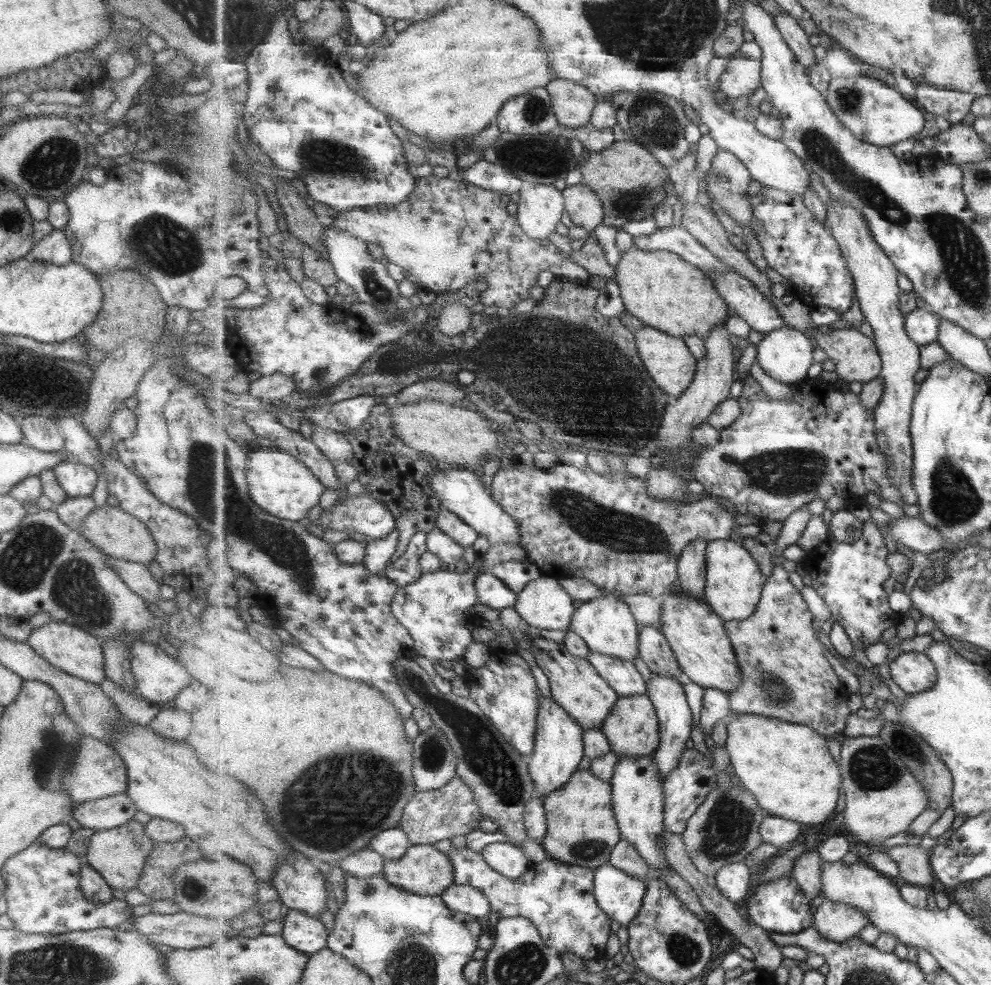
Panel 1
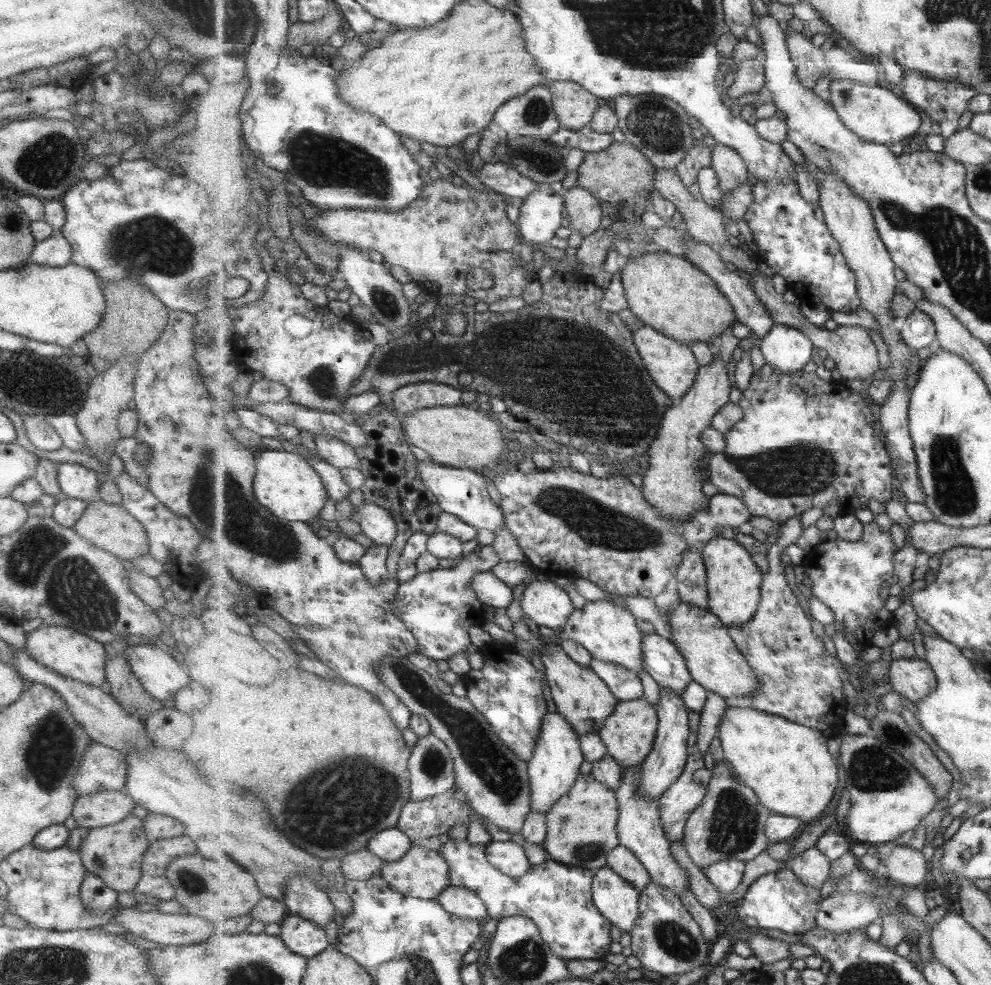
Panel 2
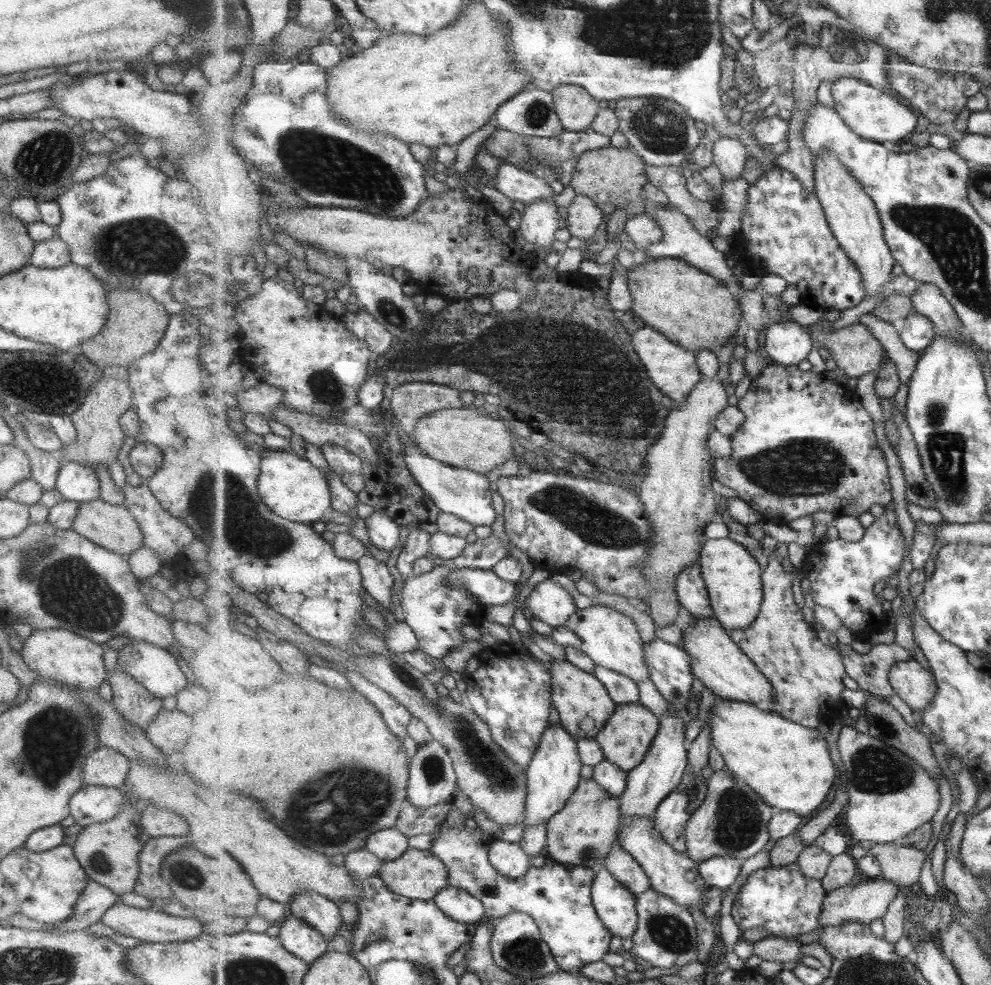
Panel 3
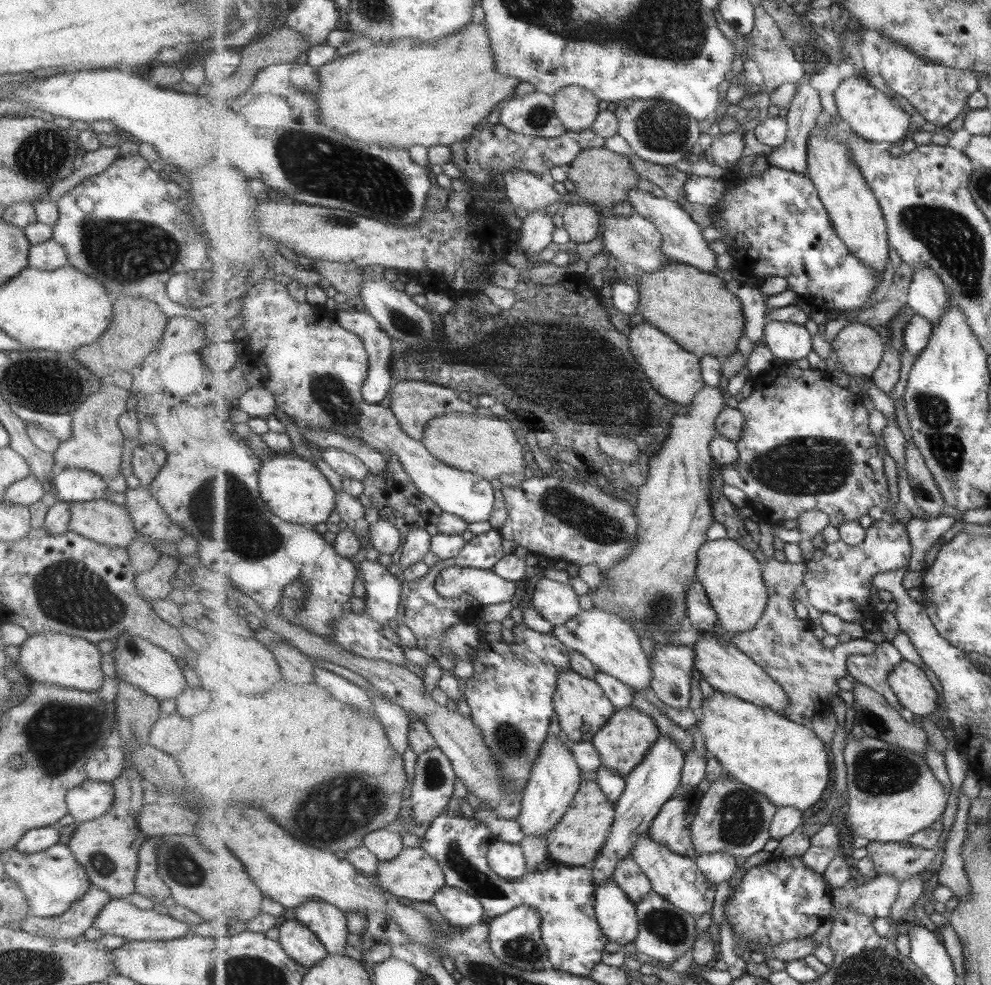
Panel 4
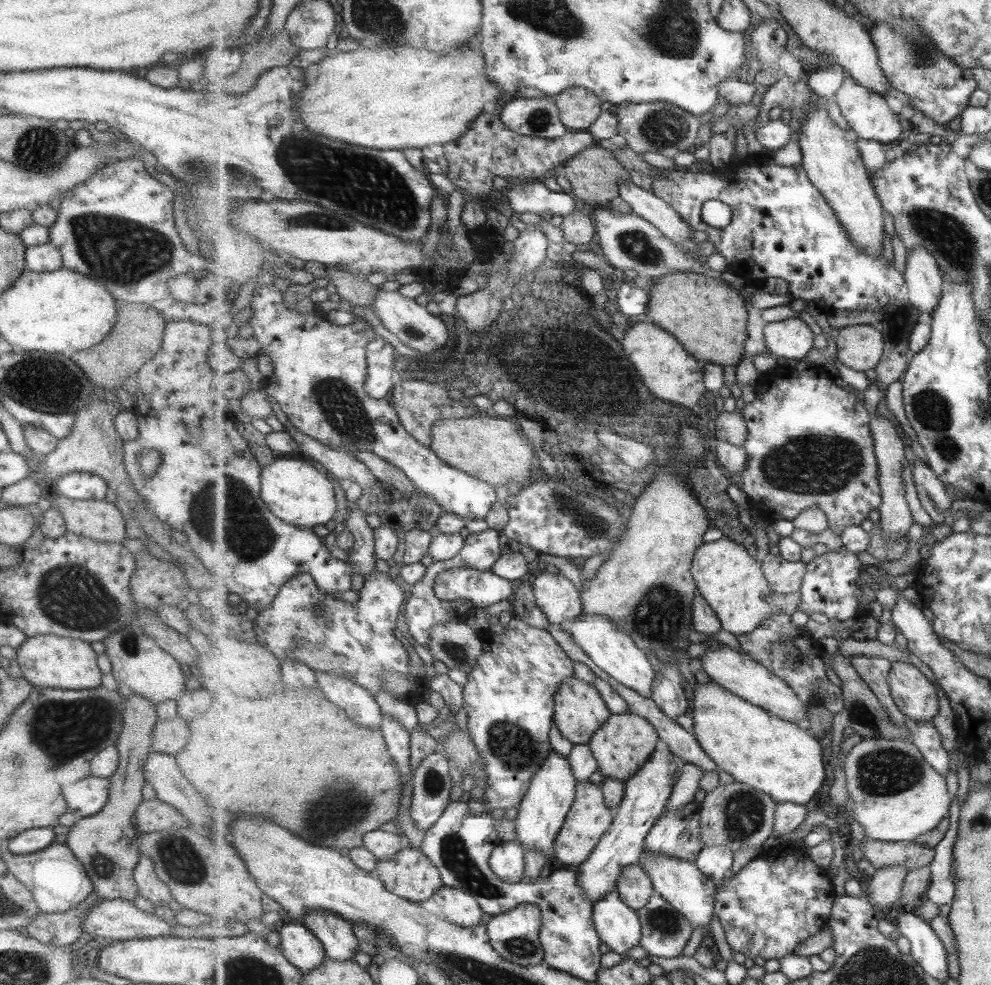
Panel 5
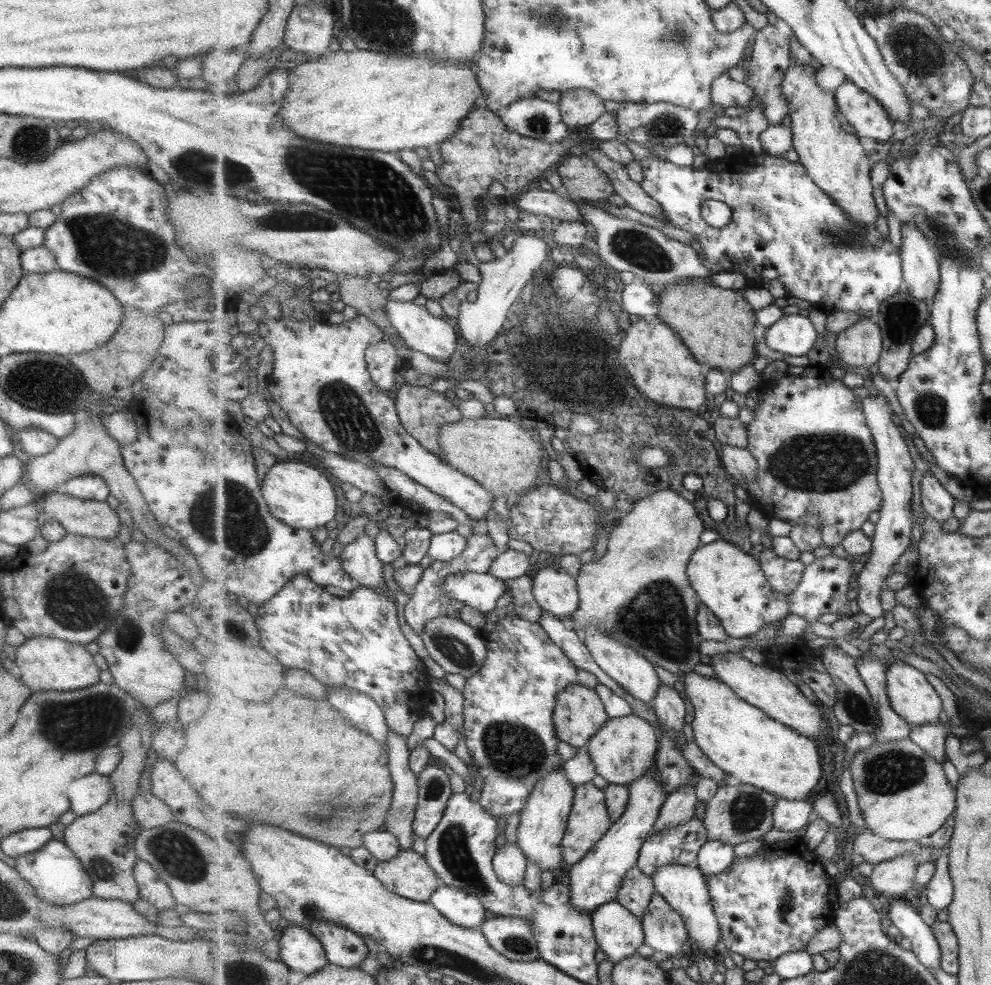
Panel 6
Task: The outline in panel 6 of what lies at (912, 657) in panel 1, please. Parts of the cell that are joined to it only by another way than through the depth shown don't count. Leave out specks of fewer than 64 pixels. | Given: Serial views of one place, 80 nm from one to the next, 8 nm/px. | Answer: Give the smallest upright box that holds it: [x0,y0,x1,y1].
[886,661,944,726]

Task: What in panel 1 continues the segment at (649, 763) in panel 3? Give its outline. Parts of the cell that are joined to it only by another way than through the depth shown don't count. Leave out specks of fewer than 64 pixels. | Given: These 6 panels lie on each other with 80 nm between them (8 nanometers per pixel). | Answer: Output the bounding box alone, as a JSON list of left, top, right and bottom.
[647,672,697,784]

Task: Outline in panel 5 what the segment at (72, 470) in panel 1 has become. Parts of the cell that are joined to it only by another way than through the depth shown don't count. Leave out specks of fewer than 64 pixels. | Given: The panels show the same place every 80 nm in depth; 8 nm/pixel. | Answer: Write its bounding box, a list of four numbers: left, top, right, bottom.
[52,472,108,500]

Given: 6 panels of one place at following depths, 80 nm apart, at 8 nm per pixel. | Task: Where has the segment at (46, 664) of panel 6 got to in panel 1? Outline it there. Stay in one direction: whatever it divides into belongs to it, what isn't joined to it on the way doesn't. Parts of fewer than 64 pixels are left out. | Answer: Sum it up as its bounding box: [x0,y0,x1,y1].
[26,620,106,685]

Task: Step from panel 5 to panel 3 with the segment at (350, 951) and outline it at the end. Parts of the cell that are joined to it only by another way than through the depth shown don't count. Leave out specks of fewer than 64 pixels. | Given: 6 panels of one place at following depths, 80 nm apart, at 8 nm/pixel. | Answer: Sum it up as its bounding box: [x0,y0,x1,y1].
[288,890,343,943]

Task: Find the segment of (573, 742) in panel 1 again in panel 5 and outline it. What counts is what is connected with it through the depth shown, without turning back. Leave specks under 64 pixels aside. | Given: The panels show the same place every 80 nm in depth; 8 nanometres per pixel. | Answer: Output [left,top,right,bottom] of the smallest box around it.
[516,749,578,861]

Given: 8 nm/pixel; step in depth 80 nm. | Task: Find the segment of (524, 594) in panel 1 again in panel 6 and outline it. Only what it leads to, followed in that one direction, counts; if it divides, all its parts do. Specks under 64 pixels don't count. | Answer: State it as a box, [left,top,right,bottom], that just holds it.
[534,564,581,620]

